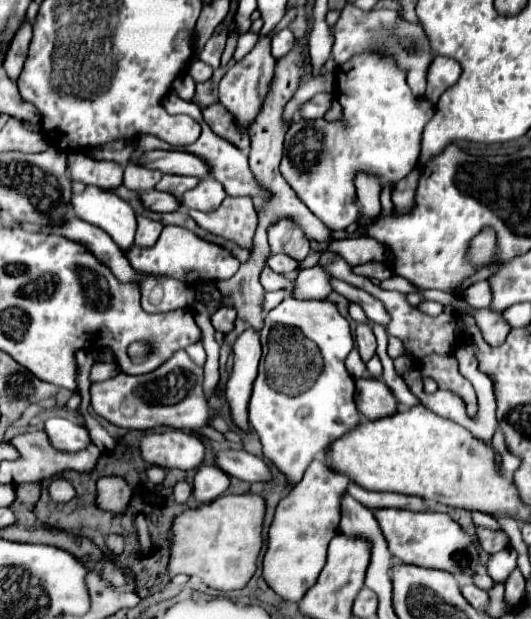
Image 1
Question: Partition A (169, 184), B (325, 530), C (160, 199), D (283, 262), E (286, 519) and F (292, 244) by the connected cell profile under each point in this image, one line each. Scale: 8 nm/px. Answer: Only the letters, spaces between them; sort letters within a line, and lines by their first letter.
A
B E
C
D
F

